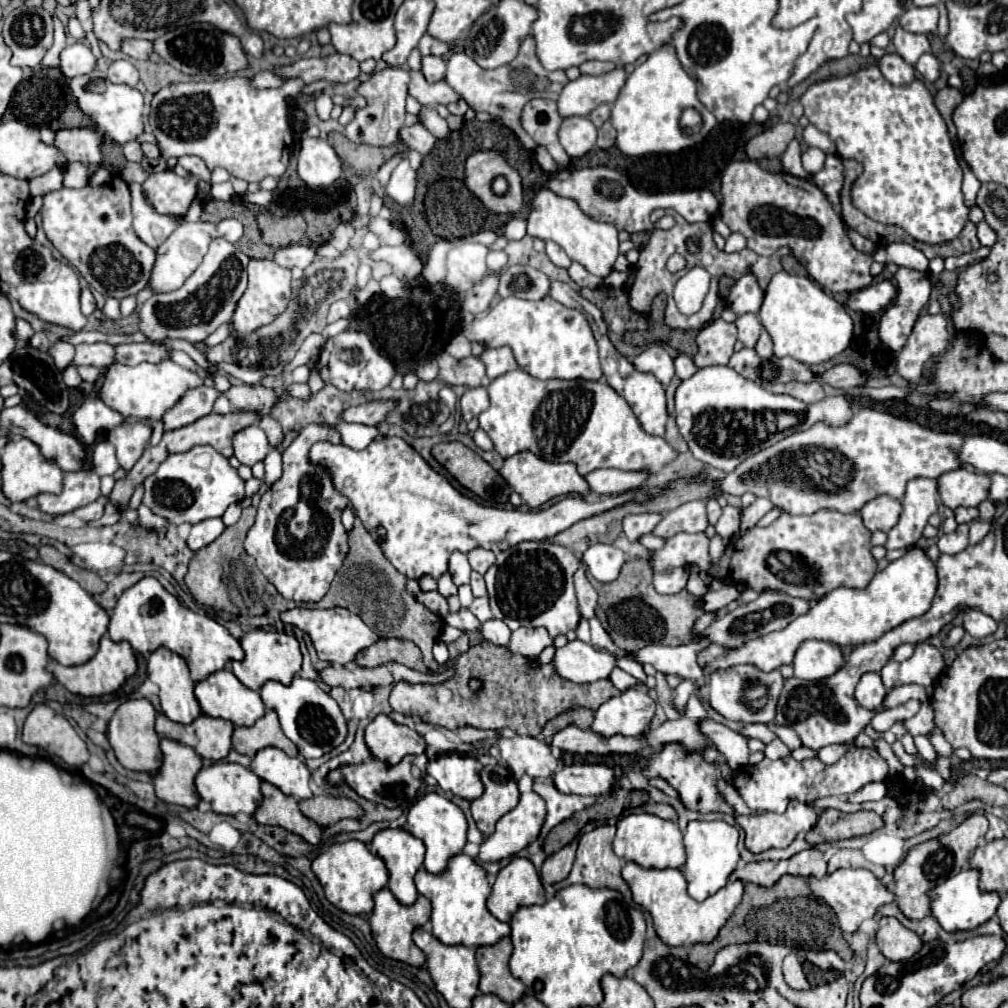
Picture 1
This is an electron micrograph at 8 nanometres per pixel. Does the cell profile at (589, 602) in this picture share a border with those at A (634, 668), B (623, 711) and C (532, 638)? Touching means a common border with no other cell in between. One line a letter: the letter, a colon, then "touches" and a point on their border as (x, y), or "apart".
A: apart
B: apart
C: apart

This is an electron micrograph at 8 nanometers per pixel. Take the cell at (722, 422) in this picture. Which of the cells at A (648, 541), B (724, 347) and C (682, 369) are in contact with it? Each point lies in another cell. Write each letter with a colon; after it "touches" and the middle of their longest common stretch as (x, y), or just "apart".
A: apart
B: touches (713, 365)
C: touches (692, 375)

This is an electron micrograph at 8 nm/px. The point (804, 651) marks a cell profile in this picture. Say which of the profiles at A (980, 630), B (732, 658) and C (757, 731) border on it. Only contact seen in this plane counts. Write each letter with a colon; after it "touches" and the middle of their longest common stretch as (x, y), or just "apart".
A: apart
B: touches (811, 639)
C: apart

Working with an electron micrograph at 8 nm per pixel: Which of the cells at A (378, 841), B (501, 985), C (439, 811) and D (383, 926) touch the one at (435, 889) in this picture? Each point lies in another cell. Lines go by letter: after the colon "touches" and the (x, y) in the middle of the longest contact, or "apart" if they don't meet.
A: touches (414, 880)
B: touches (492, 943)
C: touches (444, 867)
D: touches (430, 906)

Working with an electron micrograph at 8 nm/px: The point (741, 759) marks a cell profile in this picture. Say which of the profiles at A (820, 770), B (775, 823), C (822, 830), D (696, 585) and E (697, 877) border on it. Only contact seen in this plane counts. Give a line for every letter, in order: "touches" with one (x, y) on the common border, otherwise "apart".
A: touches (740, 767)
B: apart
C: apart
D: apart
E: apart

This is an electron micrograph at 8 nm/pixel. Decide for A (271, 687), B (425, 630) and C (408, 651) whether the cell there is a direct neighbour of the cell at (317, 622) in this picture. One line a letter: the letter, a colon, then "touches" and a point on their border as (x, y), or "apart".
A: apart
B: touches (360, 618)
C: touches (363, 648)

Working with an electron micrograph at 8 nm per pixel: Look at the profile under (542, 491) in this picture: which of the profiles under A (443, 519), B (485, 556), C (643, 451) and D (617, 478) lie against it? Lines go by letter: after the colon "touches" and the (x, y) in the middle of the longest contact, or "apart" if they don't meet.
A: touches (556, 499)
B: apart
C: touches (547, 460)
D: touches (588, 484)

